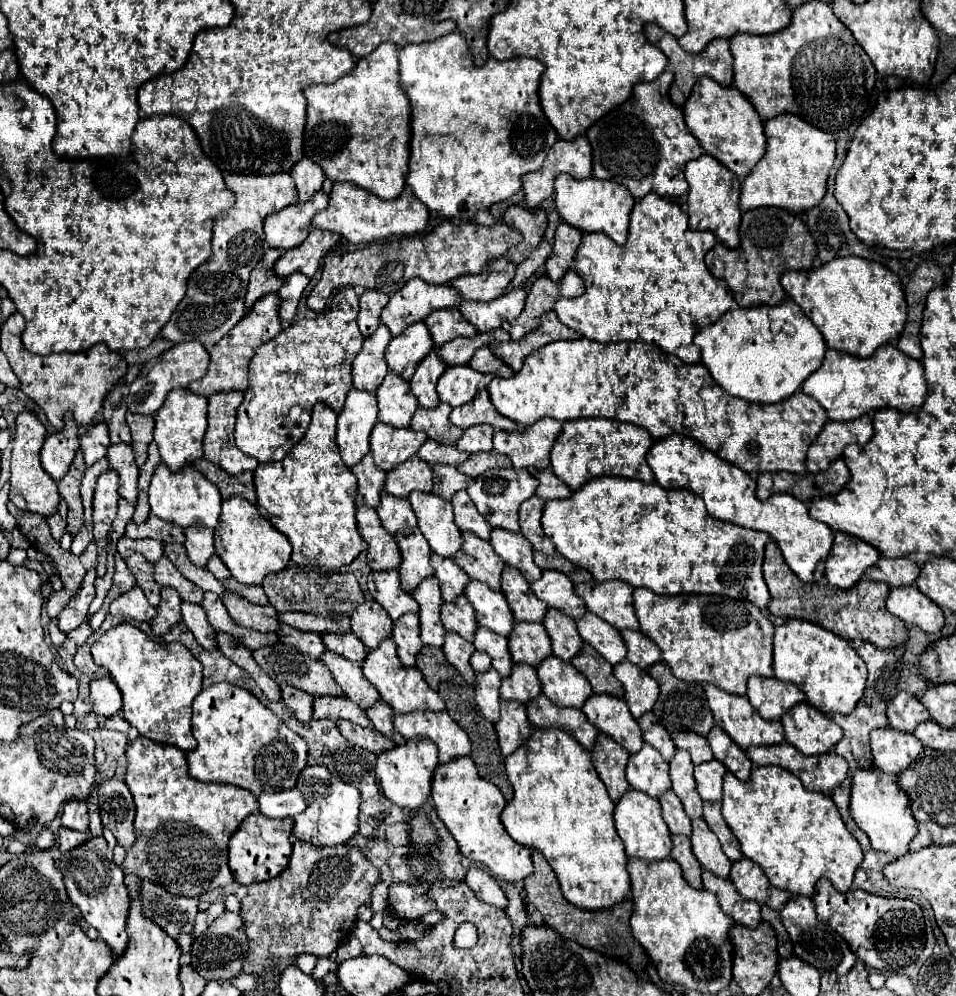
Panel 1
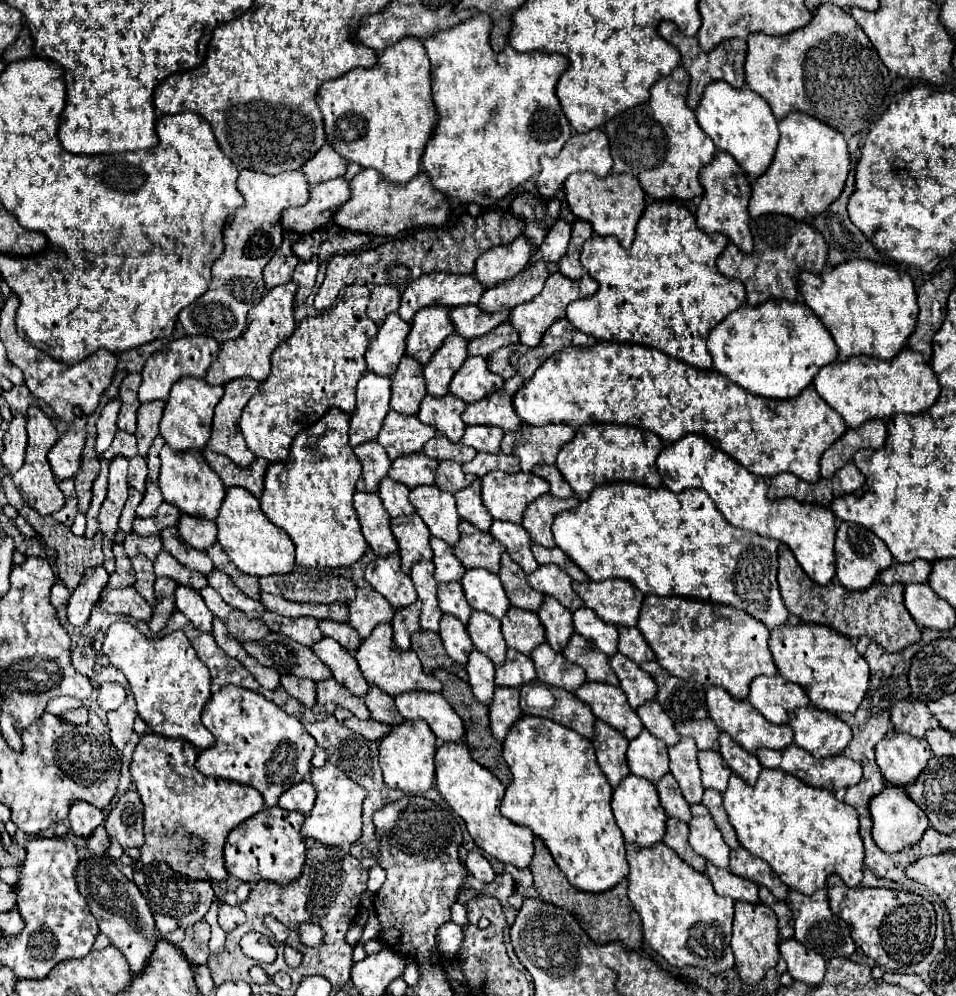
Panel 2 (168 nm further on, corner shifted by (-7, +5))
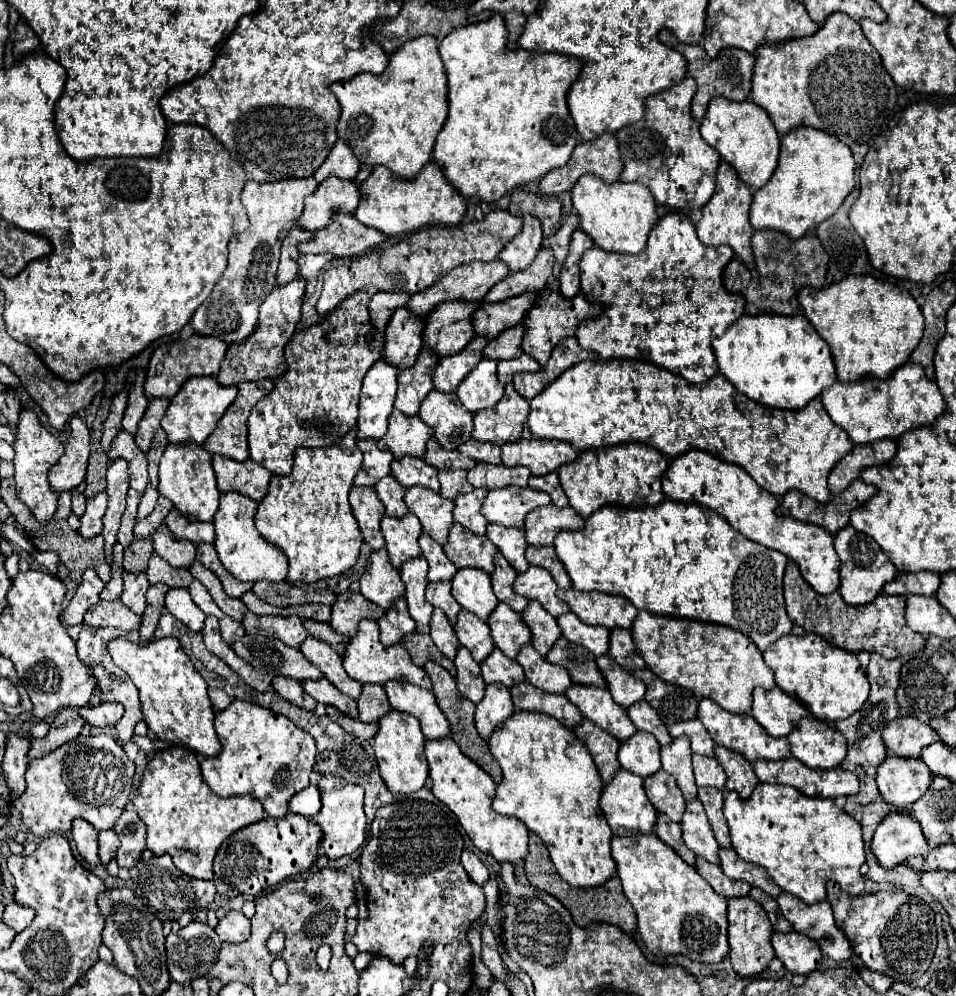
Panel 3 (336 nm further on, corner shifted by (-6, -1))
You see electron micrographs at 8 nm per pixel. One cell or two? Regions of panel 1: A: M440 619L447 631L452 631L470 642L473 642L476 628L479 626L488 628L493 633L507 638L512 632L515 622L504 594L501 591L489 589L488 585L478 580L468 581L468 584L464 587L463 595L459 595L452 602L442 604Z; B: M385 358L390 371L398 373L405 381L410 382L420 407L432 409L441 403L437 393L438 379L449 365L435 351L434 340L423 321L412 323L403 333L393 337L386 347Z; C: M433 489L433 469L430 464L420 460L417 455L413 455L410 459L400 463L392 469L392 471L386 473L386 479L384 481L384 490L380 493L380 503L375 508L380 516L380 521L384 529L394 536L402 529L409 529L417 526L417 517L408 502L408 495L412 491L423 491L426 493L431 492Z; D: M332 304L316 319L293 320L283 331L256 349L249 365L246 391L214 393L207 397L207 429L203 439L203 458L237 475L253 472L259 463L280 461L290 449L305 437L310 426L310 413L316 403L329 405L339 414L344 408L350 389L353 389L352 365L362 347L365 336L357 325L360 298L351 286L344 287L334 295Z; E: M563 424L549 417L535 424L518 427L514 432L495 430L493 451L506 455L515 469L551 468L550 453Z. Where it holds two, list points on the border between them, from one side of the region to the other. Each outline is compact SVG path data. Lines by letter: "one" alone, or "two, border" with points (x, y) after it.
A: two, border (463, 593), (463, 596), (471, 604), (478, 626)
B: two, border (434, 350), (415, 367), (409, 378), (410, 381)
C: two, border (382, 490), (386, 490), (394, 496), (407, 498)
D: two, border (243, 392), (243, 399), (235, 414), (233, 438), (243, 452), (259, 462)
E: one

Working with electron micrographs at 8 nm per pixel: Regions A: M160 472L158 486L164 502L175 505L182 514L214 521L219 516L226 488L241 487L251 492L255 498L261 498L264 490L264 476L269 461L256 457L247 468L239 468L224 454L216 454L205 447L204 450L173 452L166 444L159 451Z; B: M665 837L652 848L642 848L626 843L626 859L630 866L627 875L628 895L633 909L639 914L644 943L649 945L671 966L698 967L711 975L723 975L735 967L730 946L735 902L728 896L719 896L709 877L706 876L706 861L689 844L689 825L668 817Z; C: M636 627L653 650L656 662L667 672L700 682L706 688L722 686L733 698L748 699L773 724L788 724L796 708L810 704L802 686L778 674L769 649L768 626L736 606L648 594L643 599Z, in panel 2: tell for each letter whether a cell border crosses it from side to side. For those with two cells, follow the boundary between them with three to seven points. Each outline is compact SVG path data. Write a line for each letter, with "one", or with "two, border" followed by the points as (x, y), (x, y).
A: two, border (202, 451), (203, 458), (226, 487)
B: two, border (662, 842), (666, 843), (692, 869), (705, 873)
C: two, border (777, 674), (771, 676), (757, 675), (749, 684), (748, 698)

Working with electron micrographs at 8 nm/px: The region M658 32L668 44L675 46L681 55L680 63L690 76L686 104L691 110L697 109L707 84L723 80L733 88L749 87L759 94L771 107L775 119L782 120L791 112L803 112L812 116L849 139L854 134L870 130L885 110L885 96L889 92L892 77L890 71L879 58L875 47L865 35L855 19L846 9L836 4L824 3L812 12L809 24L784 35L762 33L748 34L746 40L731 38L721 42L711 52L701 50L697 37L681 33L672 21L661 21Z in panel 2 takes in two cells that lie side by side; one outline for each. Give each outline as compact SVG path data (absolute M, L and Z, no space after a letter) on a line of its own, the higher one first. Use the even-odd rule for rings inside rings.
M824 3L818 6L815 11L812 12L812 18L809 24L789 32L789 34L784 35L768 35L762 33L752 33L748 34L746 38L746 62L744 66L745 82L746 87L750 90L759 94L761 98L767 101L767 104L771 107L775 119L782 120L783 117L791 112L803 112L812 116L830 128L834 128L835 131L843 134L843 137L849 139L854 134L858 134L862 131L870 130L871 125L875 124L876 120L879 120L880 115L882 115L883 110L885 110L885 96L889 92L889 86L891 86L892 77L890 76L890 71L887 69L885 64L883 64L881 58L879 58L875 47L872 46L869 38L865 35L859 24L855 22L855 19L848 14L846 9L840 8L836 4Z
M661 21L658 26L658 32L668 44L675 46L681 55L680 63L690 76L689 86L686 95L686 104L691 110L697 109L701 96L706 89L707 84L716 80L723 80L733 88L743 88L746 85L744 66L746 62L746 40L731 38L721 42L719 46L713 48L711 52L701 50L697 37L689 37L681 33L680 30L672 24L672 21Z

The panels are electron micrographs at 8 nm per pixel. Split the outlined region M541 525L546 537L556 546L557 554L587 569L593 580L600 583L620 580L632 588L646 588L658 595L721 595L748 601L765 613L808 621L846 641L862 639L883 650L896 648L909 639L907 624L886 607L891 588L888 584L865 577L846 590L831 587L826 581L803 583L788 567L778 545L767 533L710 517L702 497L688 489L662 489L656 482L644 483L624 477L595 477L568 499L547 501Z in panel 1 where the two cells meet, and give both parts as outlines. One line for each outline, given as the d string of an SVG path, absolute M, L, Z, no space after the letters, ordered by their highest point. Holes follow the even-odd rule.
M595 477L587 481L581 489L574 491L568 499L547 501L543 509L541 525L546 537L556 546L557 554L562 555L571 563L580 566L580 568L587 569L592 574L593 580L600 583L620 580L628 583L632 588L646 588L658 595L721 595L729 599L748 601L767 613L771 598L763 577L765 547L769 540L767 533L745 529L744 527L739 527L739 525L733 525L710 517L702 497L692 493L692 491L688 491L688 489L662 489L656 482L644 483L636 479L625 479L624 477Z
M771 538L765 547L763 577L771 596L767 613L808 621L846 641L862 639L863 642L872 643L883 650L893 649L908 642L909 627L902 619L892 615L886 607L891 587L884 582L874 582L864 577L852 589L846 590L831 587L826 581L803 583L788 567L778 545Z

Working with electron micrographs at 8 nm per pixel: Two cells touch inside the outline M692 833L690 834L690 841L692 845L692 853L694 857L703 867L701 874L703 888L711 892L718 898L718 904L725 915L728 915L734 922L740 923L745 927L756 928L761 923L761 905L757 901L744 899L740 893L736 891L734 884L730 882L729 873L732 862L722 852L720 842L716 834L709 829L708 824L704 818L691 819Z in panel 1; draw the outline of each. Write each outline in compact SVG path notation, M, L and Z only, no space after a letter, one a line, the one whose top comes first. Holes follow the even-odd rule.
M704 818L691 819L691 828L692 853L703 870L710 871L715 877L729 878L732 862L722 852L718 837L709 829Z
M705 870L701 878L703 888L718 898L723 913L734 922L750 928L756 928L761 923L760 903L741 897L729 878L715 877L713 873Z

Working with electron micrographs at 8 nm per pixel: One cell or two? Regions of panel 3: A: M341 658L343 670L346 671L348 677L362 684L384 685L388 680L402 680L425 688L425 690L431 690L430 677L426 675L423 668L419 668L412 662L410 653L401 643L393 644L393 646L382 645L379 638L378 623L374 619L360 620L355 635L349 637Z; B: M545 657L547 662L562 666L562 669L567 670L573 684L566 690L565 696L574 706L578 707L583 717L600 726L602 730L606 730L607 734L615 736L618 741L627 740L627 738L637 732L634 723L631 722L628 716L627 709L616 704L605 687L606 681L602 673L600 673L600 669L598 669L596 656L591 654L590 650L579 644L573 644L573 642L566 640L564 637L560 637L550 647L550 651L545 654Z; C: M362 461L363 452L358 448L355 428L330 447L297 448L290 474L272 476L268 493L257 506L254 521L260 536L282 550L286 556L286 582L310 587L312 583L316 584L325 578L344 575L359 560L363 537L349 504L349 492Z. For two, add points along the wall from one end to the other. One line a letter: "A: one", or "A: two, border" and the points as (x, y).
A: one
B: two, border (573, 683), (589, 685), (604, 687)
C: one

